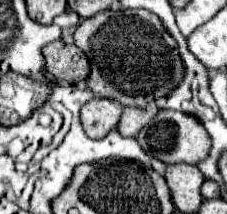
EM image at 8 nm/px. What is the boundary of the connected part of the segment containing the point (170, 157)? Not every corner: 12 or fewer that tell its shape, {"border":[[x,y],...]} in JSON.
{"border":[[161,110],[137,142],[165,164],[197,166],[211,150],[197,118]]}

